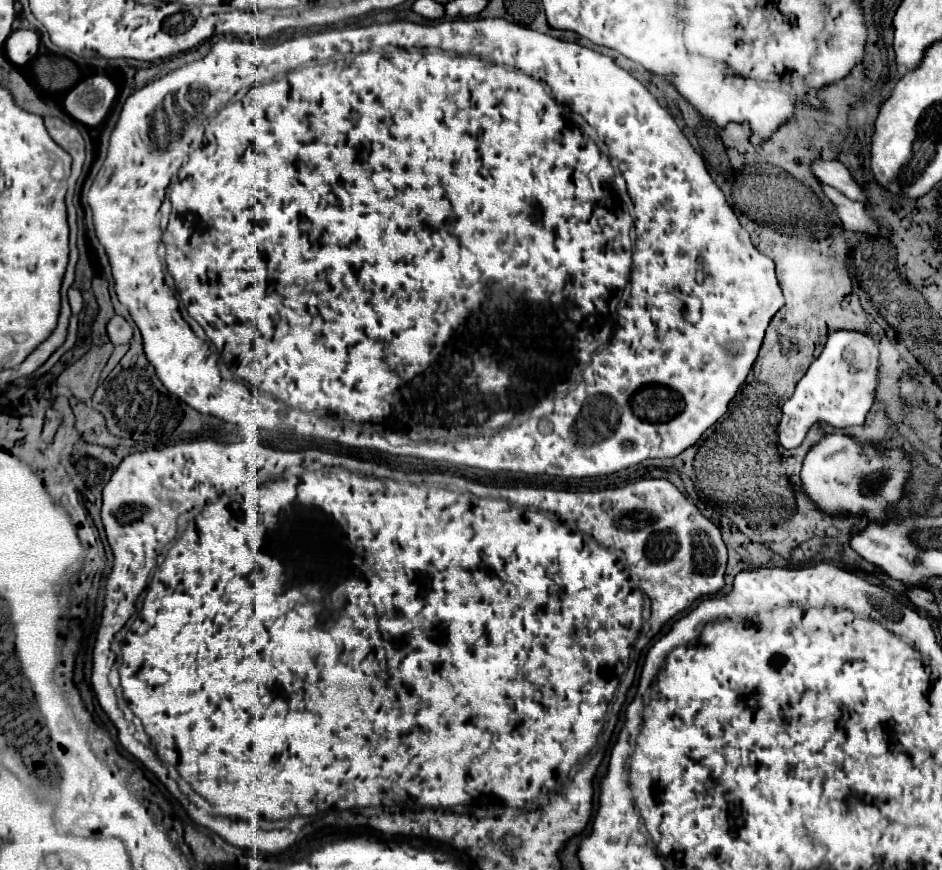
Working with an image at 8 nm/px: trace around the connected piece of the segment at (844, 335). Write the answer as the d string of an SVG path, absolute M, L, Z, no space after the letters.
M834 332L828 336L826 348L820 354L816 362L810 364L804 378L798 382L794 396L786 400L782 408L782 420L778 424L778 438L784 448L796 448L806 438L808 430L814 424L828 424L832 428L848 428L848 426L860 426L864 424L864 418L874 402L874 390L876 390L876 374L878 374L878 348L874 338L862 334L862 332Z

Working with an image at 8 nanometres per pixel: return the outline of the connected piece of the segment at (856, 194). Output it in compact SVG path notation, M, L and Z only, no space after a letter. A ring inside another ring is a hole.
M812 160L810 164L810 172L822 182L828 184L836 190L840 190L844 196L852 198L852 200L866 200L866 192L854 182L854 178L850 176L848 168L844 164L840 164L838 160Z

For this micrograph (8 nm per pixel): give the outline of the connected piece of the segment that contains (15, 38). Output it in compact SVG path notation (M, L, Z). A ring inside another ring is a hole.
M16 30L6 42L6 56L16 64L24 66L38 52L38 36L32 30Z

